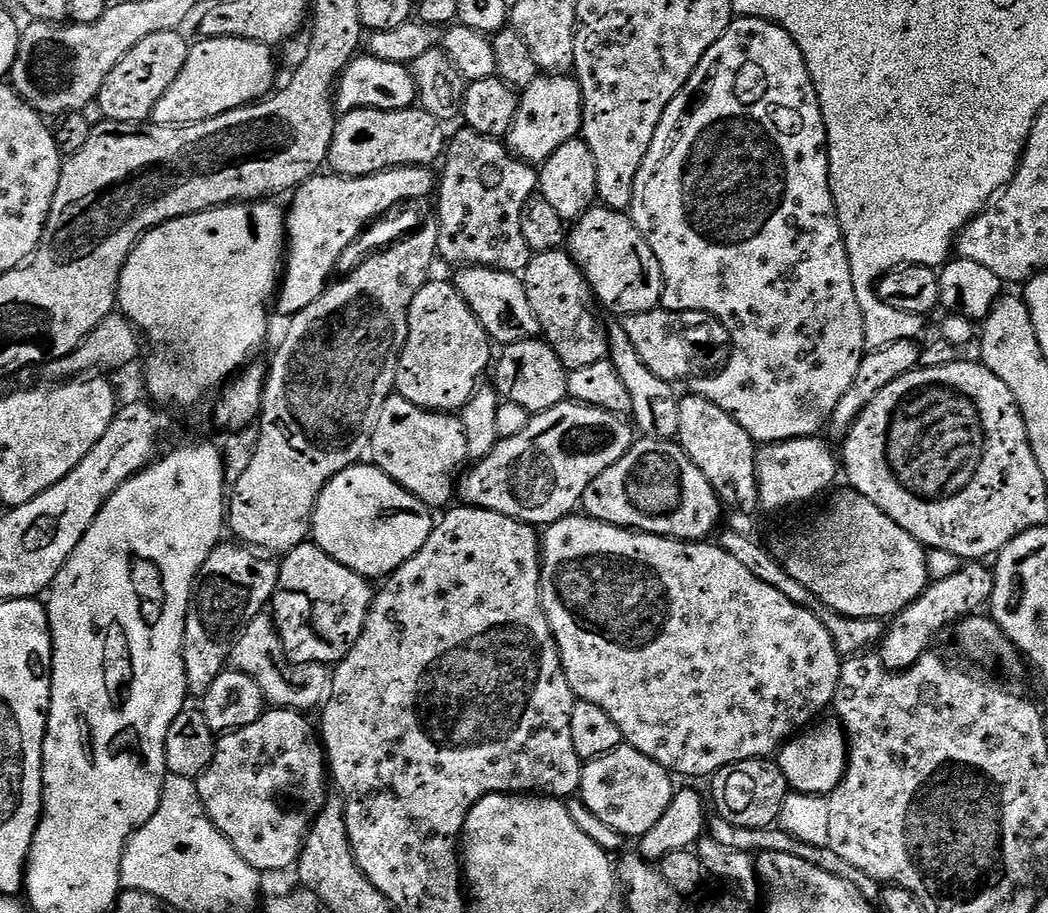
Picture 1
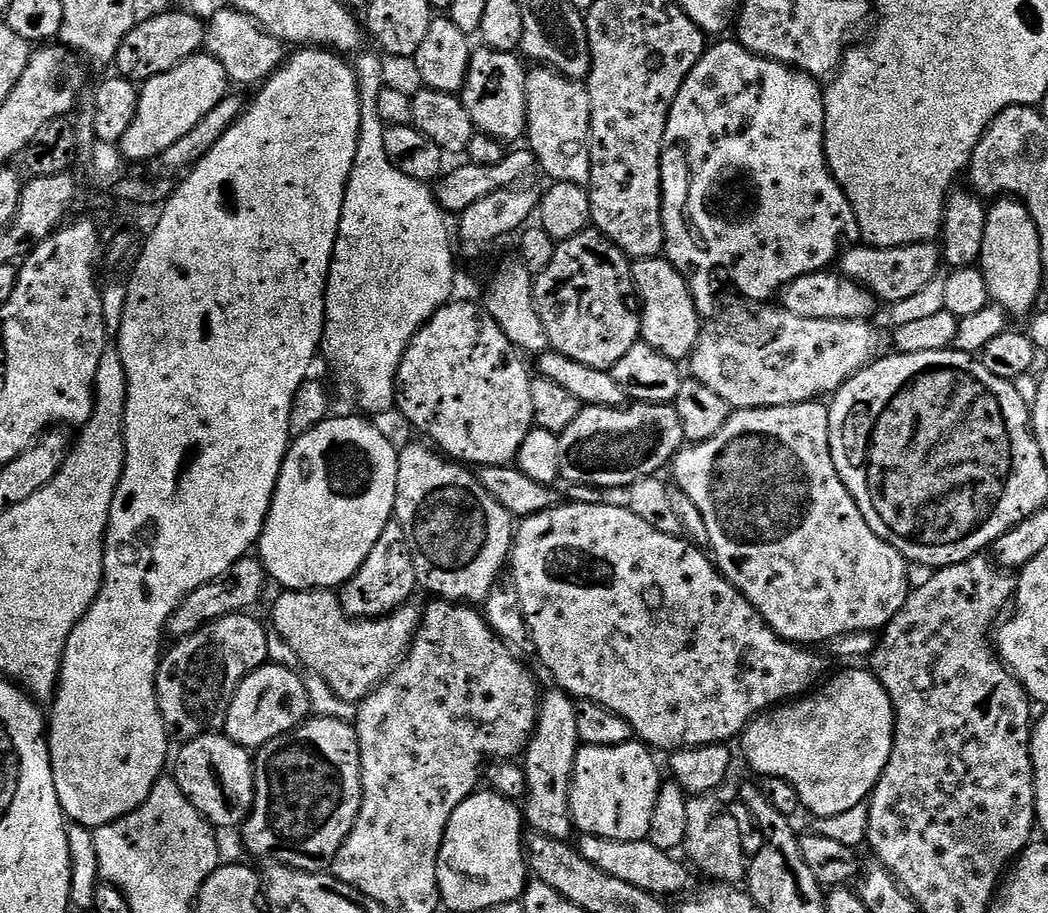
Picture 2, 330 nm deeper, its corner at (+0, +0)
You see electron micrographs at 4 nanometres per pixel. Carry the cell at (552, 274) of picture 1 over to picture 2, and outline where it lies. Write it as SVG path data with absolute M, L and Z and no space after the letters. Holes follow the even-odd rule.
M585 230L576 237L557 243L549 268L535 277L533 283L537 312L554 351L566 354L566 358L574 358L574 362L582 362L582 366L594 366L594 370L606 372L612 370L642 340L642 304L632 277L632 265L633 261L625 256L622 249L595 230Z

